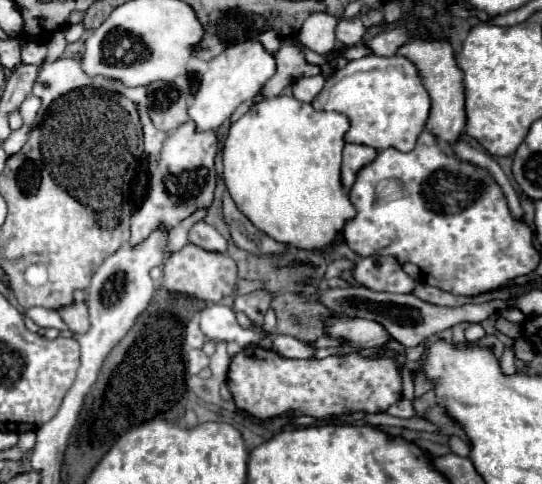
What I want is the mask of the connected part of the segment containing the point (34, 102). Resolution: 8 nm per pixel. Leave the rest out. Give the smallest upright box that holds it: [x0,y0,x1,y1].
[19,96,41,128]

